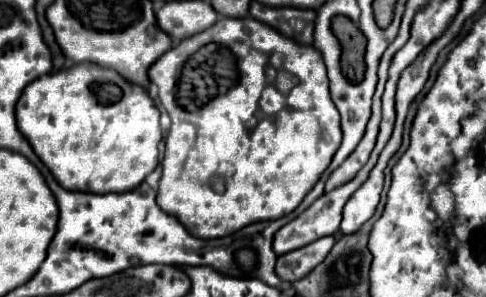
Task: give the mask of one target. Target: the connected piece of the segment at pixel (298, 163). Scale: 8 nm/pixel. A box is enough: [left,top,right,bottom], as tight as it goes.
[148,17,342,239]

